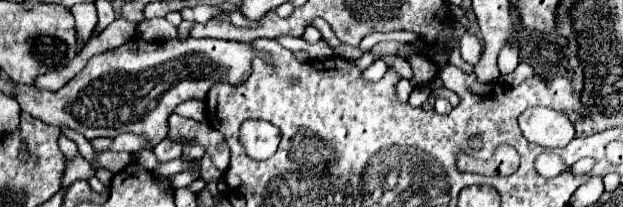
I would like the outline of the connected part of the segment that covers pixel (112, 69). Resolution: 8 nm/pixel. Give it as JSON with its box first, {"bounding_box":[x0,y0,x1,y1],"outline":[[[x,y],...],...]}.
{"bounding_box":[17,38,253,148],"outline":[[[131,38],[119,48],[91,56],[87,66],[57,92],[17,84],[17,100],[23,112],[53,126],[67,126],[87,140],[99,136],[115,138],[131,132],[145,136],[153,148],[167,136],[167,118],[177,104],[191,98],[203,100],[215,82],[243,82],[251,72],[253,56],[251,46],[229,40],[187,38],[185,42],[147,42]]]}

